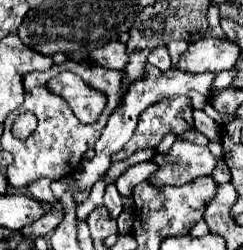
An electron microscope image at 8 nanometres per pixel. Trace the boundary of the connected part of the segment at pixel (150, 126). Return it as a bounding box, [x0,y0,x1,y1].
[111,96,194,162]

